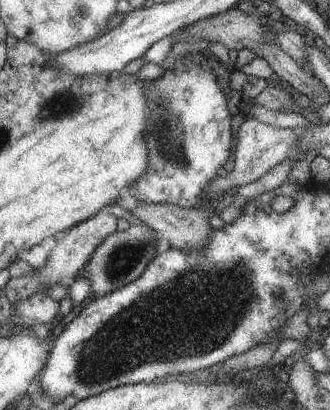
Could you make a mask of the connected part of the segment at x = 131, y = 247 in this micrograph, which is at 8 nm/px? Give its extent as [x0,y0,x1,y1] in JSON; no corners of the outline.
[83,223,165,298]

